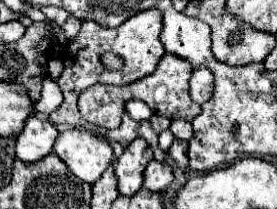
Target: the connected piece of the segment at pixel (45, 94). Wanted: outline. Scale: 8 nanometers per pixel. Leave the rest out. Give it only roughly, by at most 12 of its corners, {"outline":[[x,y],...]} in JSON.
{"outline":[[49,76],[35,110],[49,116],[63,102],[63,92]]}

